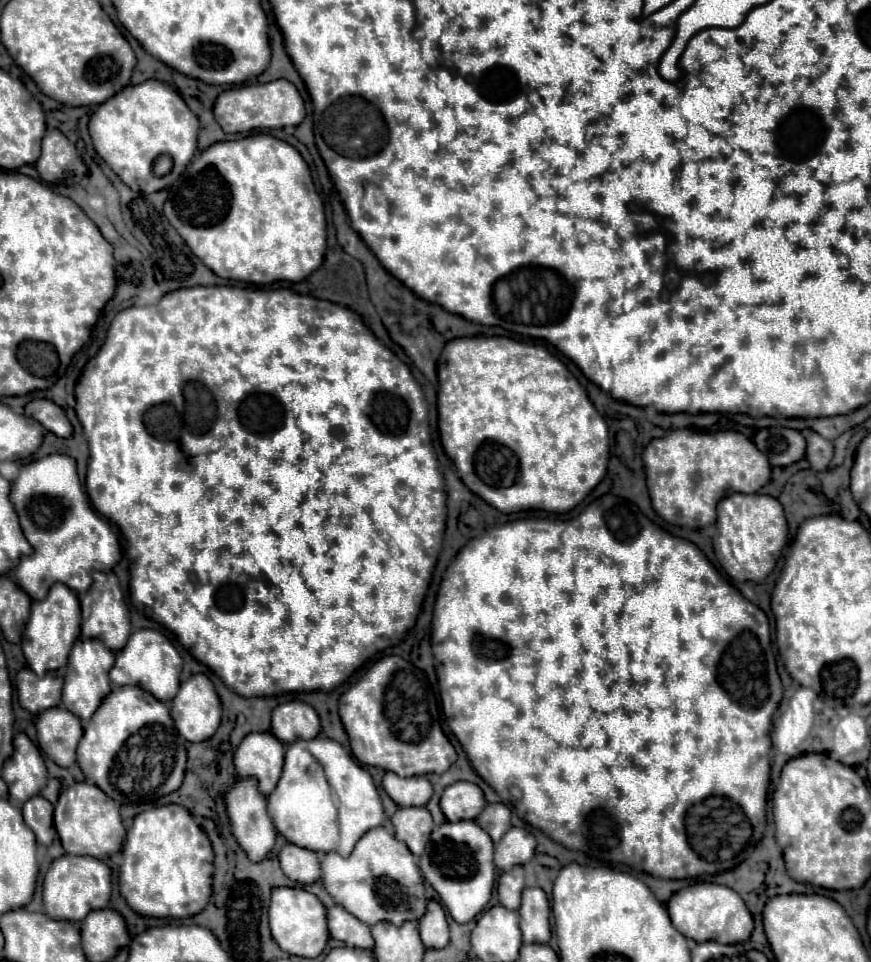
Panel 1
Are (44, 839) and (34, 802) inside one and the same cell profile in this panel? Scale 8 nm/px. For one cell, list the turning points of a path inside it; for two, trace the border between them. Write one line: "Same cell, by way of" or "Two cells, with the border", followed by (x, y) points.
Same cell, by way of (47, 815)

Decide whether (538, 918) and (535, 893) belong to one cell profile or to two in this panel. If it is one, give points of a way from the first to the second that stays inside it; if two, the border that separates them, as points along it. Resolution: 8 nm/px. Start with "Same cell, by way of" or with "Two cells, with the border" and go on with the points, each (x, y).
Same cell, by way of (543, 906)

